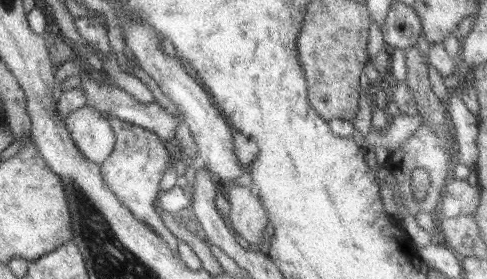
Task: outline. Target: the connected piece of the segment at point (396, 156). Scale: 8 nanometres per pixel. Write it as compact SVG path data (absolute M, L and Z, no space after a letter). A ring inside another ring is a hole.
M422 123L415 130L415 133L413 133L395 153L390 153L385 166L389 168L390 172L395 176L395 180L399 185L399 193L401 193L402 208L408 215L414 217L419 211L437 214L444 186L449 180L449 174L451 173L451 169L449 169L448 165L450 163L451 154L449 154L447 139L452 138L453 133L452 136L445 138L443 134L439 134L439 130L433 130L431 126ZM417 167L425 170L430 180L429 190L422 201L414 197L412 187L412 173L413 169L417 169Z

